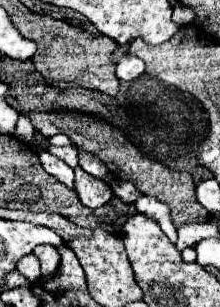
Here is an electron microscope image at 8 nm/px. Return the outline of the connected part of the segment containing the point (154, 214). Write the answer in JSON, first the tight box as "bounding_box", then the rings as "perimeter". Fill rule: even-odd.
{"bounding_box":[134,195,176,242],"perimeter":[[[141,195],[134,204],[136,204],[138,212],[142,212],[148,218],[158,222],[158,226],[170,238],[170,242],[176,242],[176,228],[170,220],[170,209],[166,204],[160,202],[157,198],[146,195]]]}

